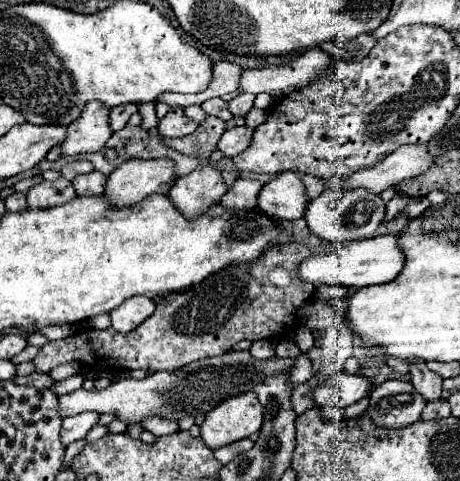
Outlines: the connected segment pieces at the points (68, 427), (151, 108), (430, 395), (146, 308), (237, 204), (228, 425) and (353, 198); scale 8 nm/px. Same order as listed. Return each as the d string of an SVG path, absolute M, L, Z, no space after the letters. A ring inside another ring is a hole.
M81 413L77 417L67 417L63 419L63 425L61 425L61 445L63 447L69 447L71 443L83 439L87 435L87 431L97 425L97 419L99 415L97 413Z
M155 103L141 105L141 107L139 107L139 113L141 113L141 119L143 119L141 127L143 127L145 131L151 129L151 127L157 127L157 125L159 125L159 119L157 119L157 115L155 115Z
M409 361L411 363L411 383L423 395L427 403L435 403L441 399L441 377L427 369L423 361Z
M131 297L129 301L123 301L117 309L113 309L111 315L111 327L119 333L133 331L137 325L141 325L151 313L155 311L155 303L147 297Z
M237 179L235 185L223 195L221 203L229 209L253 209L263 183L257 179Z
M253 391L241 393L217 405L205 415L201 425L201 439L211 449L245 439L261 429L263 407Z
M363 187L347 189L347 191L325 189L317 199L313 199L307 205L305 211L305 221L311 233L333 243L351 243L351 241L365 239L381 227L383 219L385 219L385 201L381 199L381 195L371 193Z

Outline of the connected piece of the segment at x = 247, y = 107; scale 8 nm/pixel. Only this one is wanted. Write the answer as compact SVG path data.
M241 93L241 95L237 95L237 97L233 97L229 101L229 111L233 115L247 115L251 111L251 107L253 107L253 101L255 101L255 95Z

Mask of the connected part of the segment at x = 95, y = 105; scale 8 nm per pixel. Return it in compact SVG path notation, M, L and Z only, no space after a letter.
M91 101L89 105L85 105L79 119L69 125L67 139L61 143L61 153L97 153L105 147L111 135L113 129L109 125L109 107L105 109L101 101Z

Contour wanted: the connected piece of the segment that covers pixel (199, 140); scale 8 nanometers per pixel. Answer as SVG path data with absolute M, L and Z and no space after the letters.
M207 117L199 123L197 131L179 139L161 139L163 145L197 159L209 159L209 155L217 149L217 141L225 131L225 123L219 117Z

